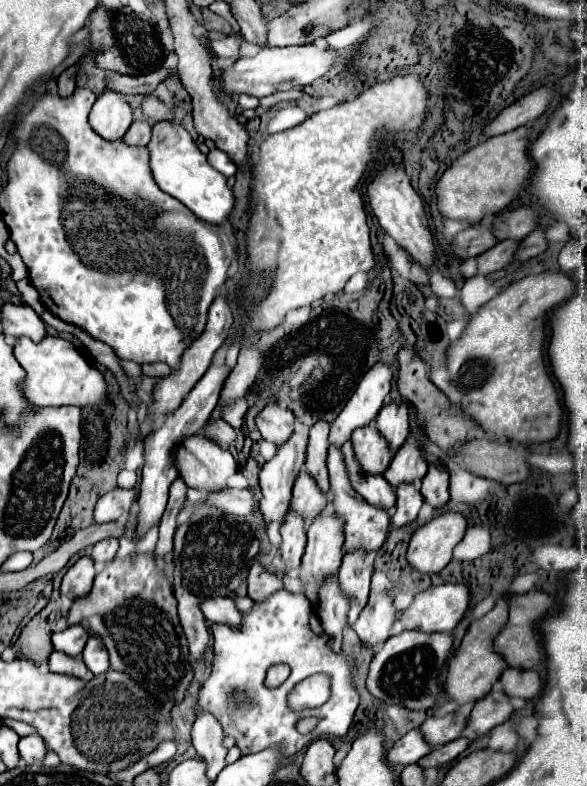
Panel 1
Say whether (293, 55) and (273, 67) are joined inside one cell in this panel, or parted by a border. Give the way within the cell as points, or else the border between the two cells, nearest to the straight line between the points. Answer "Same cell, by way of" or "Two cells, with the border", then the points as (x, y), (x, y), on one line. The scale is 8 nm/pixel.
Same cell, by way of (284, 63)

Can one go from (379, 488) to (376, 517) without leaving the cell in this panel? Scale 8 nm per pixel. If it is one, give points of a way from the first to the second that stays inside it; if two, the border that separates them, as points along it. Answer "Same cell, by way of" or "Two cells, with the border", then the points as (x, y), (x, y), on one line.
Two cells, with the border (341, 447), (341, 453), (344, 455), (345, 465), (348, 469), (353, 489), (366, 502), (374, 506), (381, 506), (387, 511)

